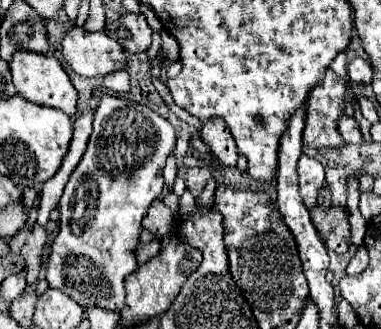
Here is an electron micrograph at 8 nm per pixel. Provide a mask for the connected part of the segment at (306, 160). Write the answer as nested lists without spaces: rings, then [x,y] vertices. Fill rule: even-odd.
[[[301,155],[299,159],[299,191],[301,191],[301,199],[307,207],[313,207],[317,203],[317,193],[319,189],[325,185],[325,171],[323,165],[309,157],[309,155]]]

